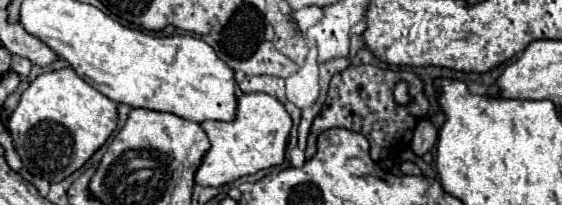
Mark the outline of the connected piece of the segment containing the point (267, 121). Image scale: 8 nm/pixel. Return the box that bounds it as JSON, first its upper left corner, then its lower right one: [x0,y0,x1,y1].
[195,92,291,186]

